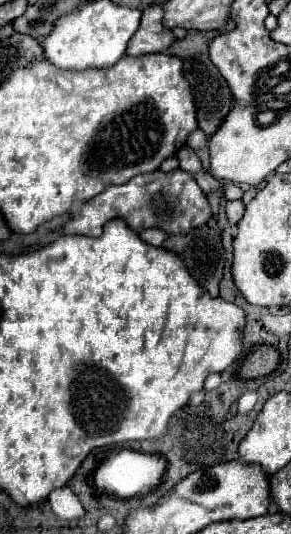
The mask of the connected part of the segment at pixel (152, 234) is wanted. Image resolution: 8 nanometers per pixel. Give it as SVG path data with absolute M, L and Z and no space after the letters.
M144 229L144 231L140 231L140 237L144 241L148 241L150 245L162 245L168 235L164 229Z

